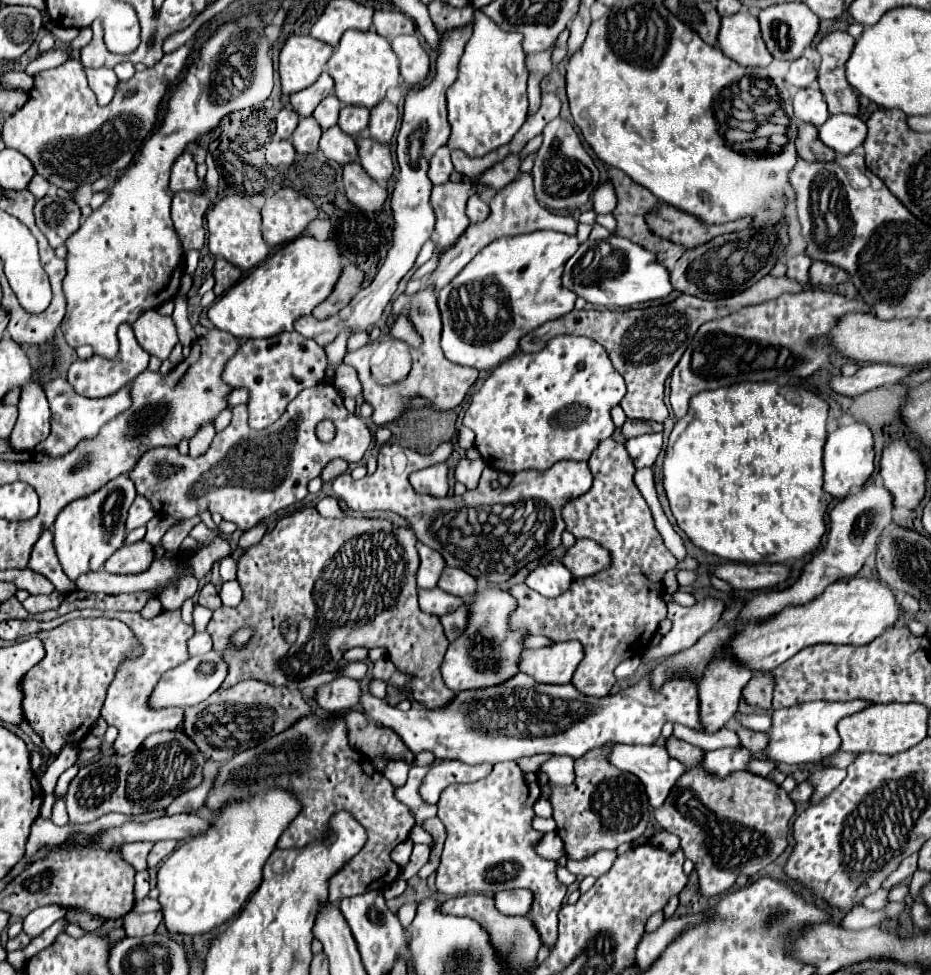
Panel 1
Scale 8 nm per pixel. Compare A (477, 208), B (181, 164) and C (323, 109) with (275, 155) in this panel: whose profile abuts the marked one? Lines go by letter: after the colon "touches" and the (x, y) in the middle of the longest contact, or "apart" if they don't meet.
A: apart
B: apart
C: apart

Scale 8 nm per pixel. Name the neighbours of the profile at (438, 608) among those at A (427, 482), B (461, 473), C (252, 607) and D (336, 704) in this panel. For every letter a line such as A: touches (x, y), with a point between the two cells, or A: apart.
A: apart
B: apart
C: touches (423, 610)
D: apart

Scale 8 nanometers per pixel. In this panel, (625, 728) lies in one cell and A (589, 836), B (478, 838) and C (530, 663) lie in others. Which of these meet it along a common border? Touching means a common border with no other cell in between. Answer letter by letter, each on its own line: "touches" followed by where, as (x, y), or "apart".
A: touches (590, 750)
B: touches (504, 761)
C: touches (543, 682)

